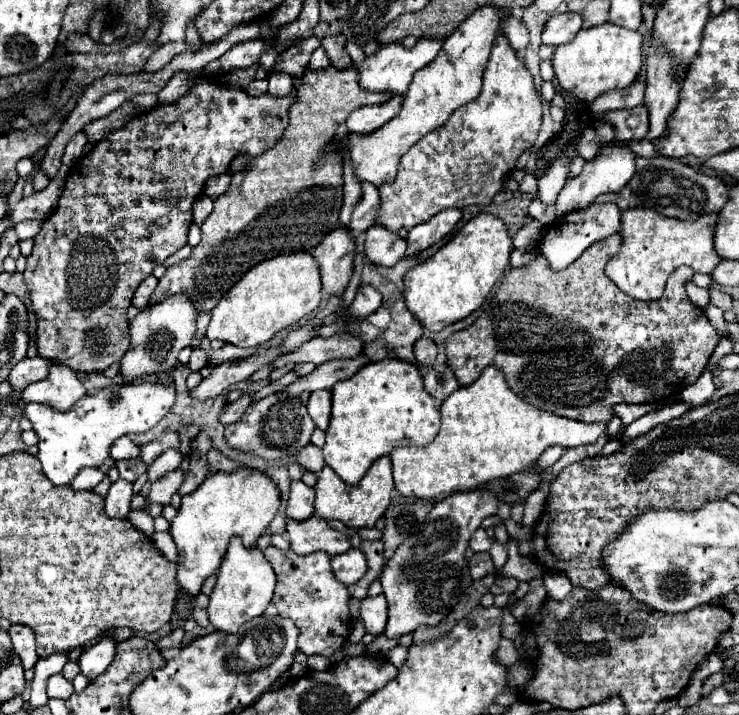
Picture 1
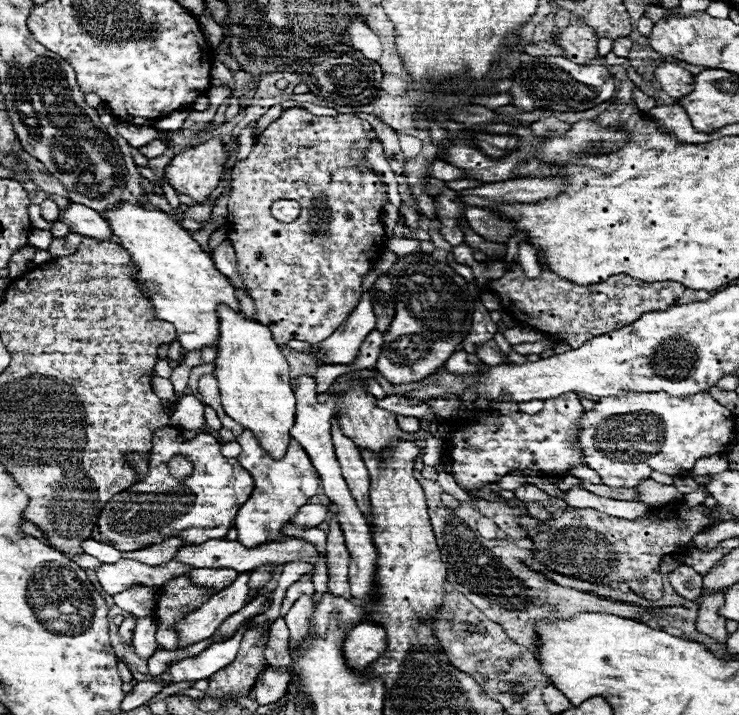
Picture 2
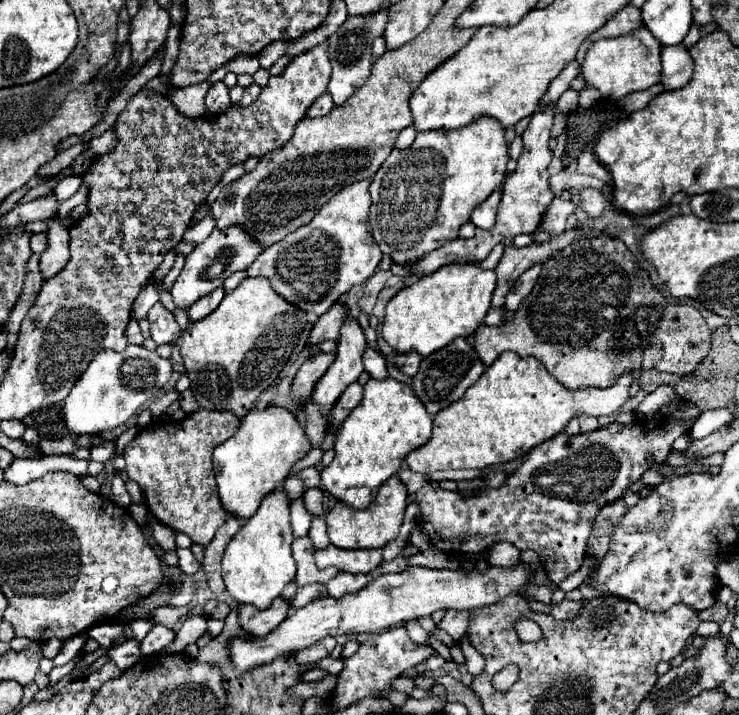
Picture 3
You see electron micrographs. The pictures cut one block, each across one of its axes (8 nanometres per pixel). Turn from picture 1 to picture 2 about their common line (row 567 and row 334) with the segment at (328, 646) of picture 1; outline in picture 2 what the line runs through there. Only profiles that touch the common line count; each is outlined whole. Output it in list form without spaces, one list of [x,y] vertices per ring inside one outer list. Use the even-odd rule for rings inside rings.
[[[286,108],[282,110],[282,116],[278,120],[274,120],[258,138],[256,138],[256,144],[252,146],[252,152],[248,154],[248,158],[240,160],[234,168],[232,168],[232,192],[230,192],[230,200],[228,200],[228,222],[226,222],[226,228],[228,228],[228,240],[232,242],[234,250],[236,250],[236,256],[238,256],[238,272],[240,276],[244,278],[244,284],[248,286],[250,290],[250,296],[256,304],[256,316],[258,316],[258,322],[262,322],[264,326],[270,328],[272,332],[272,338],[274,342],[278,344],[284,344],[288,340],[300,340],[300,342],[310,342],[310,344],[316,344],[316,342],[322,342],[326,340],[346,318],[348,314],[352,312],[352,308],[356,308],[360,296],[362,296],[362,282],[366,278],[366,274],[372,270],[374,266],[374,260],[378,258],[380,254],[380,246],[384,242],[384,236],[386,236],[386,230],[384,230],[384,224],[382,224],[382,210],[388,202],[388,192],[386,192],[386,186],[382,184],[380,176],[370,170],[366,164],[364,164],[364,158],[366,158],[366,150],[370,146],[370,138],[368,138],[368,132],[372,130],[372,126],[358,118],[356,114],[338,114],[338,116],[314,116],[310,114],[308,110],[304,108]],[[274,200],[296,200],[300,204],[300,216],[294,220],[294,222],[278,222],[272,214],[270,214],[270,206]]]

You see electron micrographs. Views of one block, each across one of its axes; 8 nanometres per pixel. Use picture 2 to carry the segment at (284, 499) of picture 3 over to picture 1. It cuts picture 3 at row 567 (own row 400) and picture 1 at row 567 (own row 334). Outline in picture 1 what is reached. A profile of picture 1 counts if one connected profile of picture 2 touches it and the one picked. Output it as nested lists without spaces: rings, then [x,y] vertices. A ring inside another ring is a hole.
[[[234,536],[230,540],[228,552],[226,552],[216,576],[218,576],[218,580],[210,594],[208,616],[210,616],[212,626],[220,632],[232,632],[232,634],[238,632],[238,628],[244,622],[260,616],[274,596],[276,574],[274,574],[270,562],[262,554],[262,550],[258,550],[256,546],[246,548],[238,536]]]

